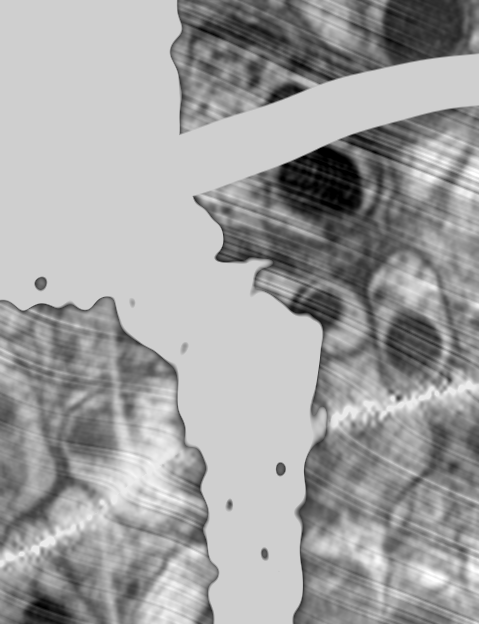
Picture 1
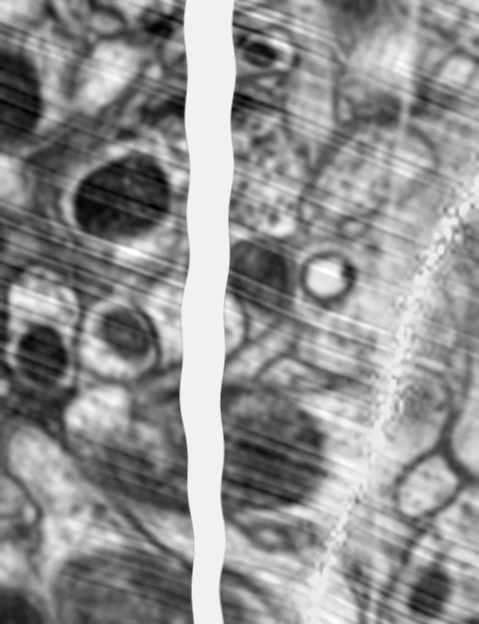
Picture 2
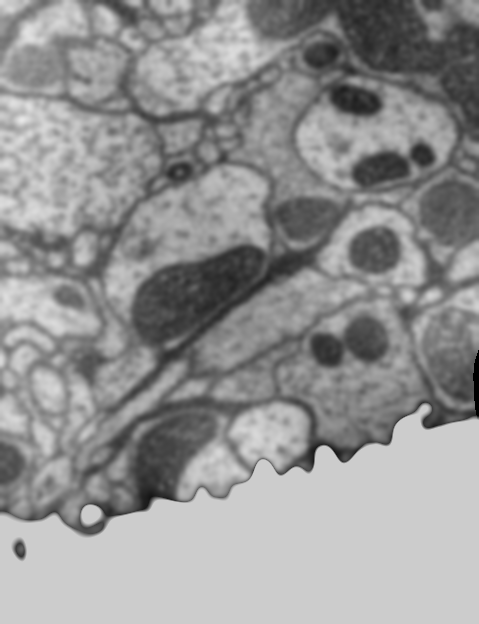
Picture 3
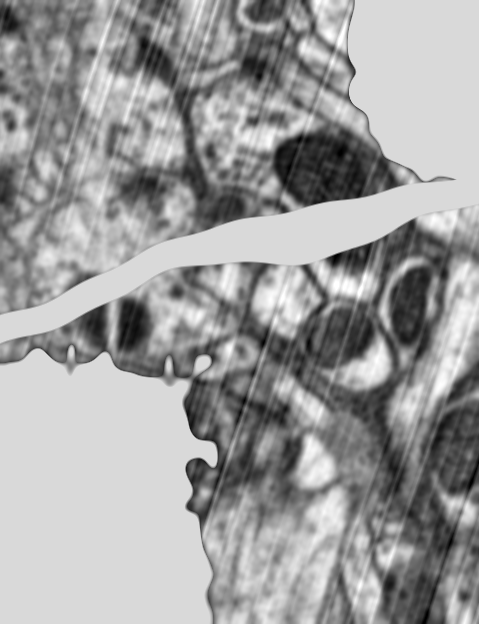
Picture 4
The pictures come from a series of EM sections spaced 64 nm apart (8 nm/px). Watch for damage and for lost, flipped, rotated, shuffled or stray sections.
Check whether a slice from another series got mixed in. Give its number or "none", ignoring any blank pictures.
3

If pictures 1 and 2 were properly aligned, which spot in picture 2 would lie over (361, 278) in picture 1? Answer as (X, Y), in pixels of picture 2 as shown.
(82, 297)

